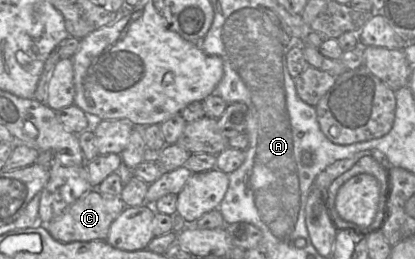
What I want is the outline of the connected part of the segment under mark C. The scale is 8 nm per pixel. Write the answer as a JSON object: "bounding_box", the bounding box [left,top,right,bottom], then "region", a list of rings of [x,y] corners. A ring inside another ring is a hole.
{"bounding_box":[45,189,126,243],"region":[[[92,189],[76,200],[60,215],[45,226],[54,239],[62,243],[75,241],[106,240],[112,222],[125,209],[126,205],[118,197],[106,197],[97,189]]]}

